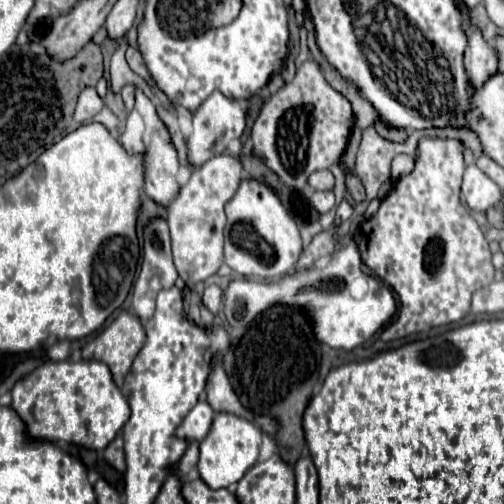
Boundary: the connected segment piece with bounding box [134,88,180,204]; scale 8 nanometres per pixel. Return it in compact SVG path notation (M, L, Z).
M136 88L136 106L134 108L136 108L136 112L142 114L142 118L146 122L146 132L144 132L144 186L146 186L146 194L150 198L154 198L158 204L170 204L174 200L174 196L178 194L178 182L176 182L176 174L180 168L178 152L172 144L166 124L162 122L162 118L156 112L156 106L140 88Z

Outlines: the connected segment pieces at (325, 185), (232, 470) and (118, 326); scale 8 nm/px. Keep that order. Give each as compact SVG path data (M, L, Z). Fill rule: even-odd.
M318 170L310 176L308 184L314 190L334 190L334 176L332 176L330 170Z
M228 412L216 414L208 436L200 444L200 460L198 460L200 478L214 490L236 484L256 464L260 444L262 444L262 430L254 422Z
M122 310L106 330L102 330L92 342L82 348L82 358L108 364L114 382L122 386L134 356L144 346L144 340L146 336L140 320L134 314Z

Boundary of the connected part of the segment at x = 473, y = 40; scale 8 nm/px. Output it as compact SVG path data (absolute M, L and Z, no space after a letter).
M478 28L468 36L468 40L470 46L466 52L466 70L472 84L482 86L482 82L486 82L498 70L498 56Z

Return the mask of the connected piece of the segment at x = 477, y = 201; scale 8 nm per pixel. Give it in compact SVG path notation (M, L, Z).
M470 164L464 172L462 182L462 200L474 212L486 212L500 200L500 188L484 174L476 164Z

